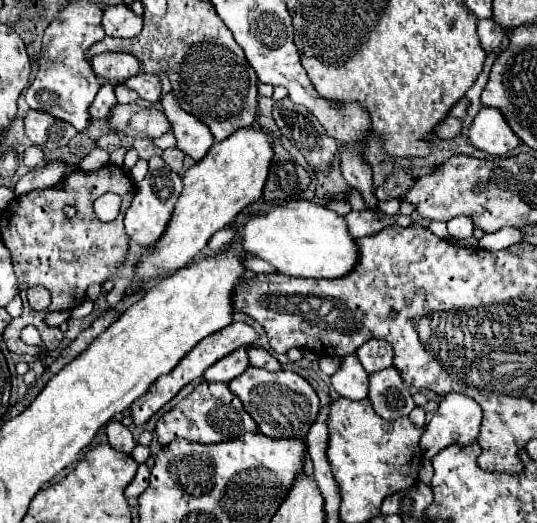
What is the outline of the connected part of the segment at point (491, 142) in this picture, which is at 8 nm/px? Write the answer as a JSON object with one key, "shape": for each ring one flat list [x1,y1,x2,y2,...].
{"shape":[[483,106,467,130,471,144,489,152,491,156,505,156,521,140,509,128,503,112,499,108]]}

